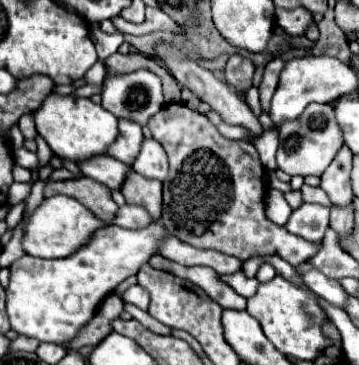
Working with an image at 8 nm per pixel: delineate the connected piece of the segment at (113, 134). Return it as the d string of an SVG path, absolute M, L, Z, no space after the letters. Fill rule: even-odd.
M49 93L47 101L35 111L35 125L39 135L47 141L51 151L57 153L57 157L75 163L87 161L95 155L105 155L119 135L117 117L107 113L107 109L101 105L95 105L89 99L71 99L53 93Z

